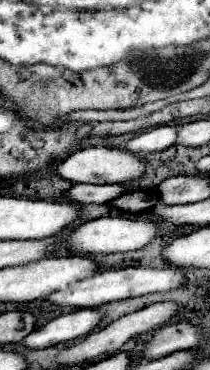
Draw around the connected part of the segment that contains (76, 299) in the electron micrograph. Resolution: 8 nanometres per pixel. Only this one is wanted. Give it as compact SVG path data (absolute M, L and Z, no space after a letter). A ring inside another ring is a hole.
M120 268L120 270L106 270L90 280L78 282L70 288L64 288L60 292L50 294L46 300L58 306L72 306L72 308L98 308L102 304L114 302L114 300L124 300L124 298L134 298L134 296L144 296L146 292L170 292L180 288L184 282L184 272L180 268ZM140 292L140 294L136 294Z

